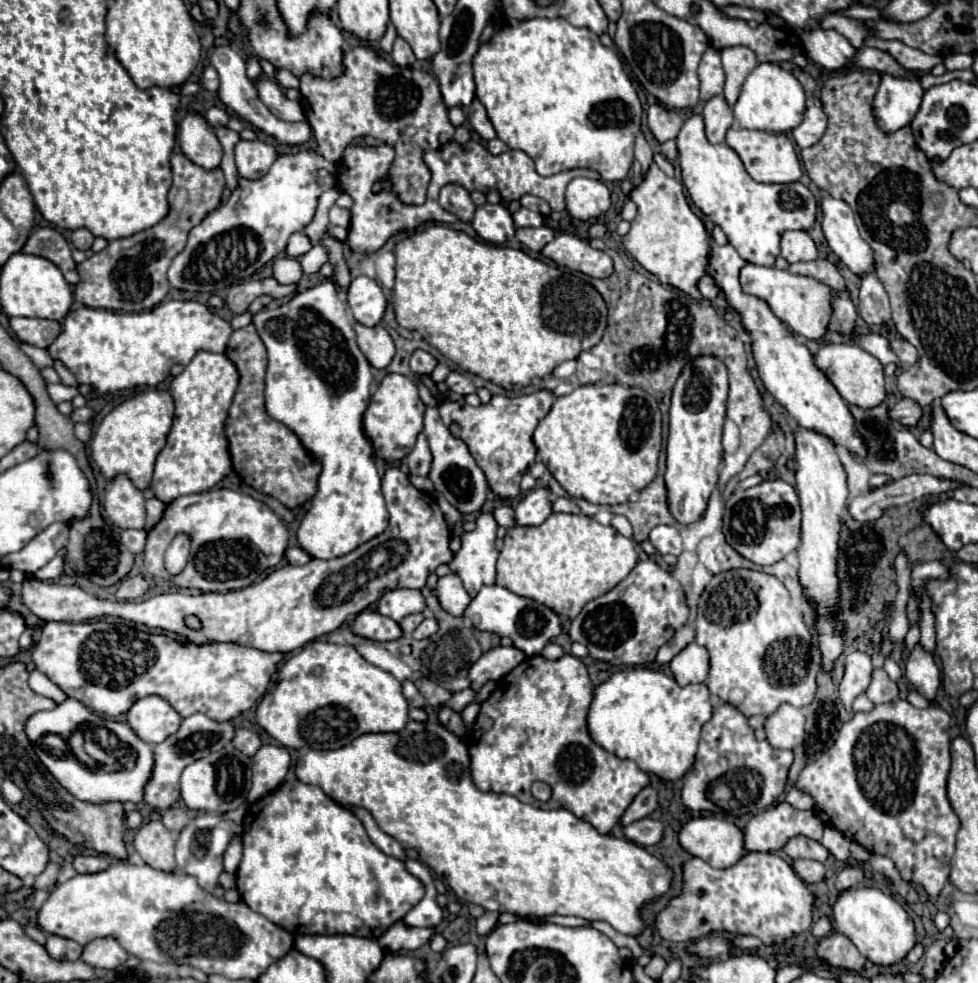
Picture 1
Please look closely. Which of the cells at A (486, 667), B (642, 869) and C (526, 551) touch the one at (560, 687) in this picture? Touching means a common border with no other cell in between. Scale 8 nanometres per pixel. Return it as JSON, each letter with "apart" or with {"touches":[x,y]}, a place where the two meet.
{"A":{"touches":[511,670]},"B":{"touches":[526,802]},"C":"apart"}

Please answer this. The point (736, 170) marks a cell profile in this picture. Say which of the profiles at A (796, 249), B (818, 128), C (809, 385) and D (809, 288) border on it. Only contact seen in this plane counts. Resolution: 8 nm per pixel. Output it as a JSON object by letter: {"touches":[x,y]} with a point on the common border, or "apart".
{"A":{"touches":[784,232]},"B":"apart","C":{"touches":[738,252]},"D":{"touches":[760,265]}}

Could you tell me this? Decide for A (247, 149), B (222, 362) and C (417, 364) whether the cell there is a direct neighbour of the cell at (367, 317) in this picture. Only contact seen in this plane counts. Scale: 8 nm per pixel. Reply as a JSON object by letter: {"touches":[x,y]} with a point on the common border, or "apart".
{"A":"apart","B":"apart","C":"apart"}

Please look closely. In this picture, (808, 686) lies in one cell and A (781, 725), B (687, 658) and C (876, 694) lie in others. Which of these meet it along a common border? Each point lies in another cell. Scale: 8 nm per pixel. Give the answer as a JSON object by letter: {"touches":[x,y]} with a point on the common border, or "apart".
{"A":{"touches":[782,704]},"B":{"touches":[708,657]},"C":"apart"}

